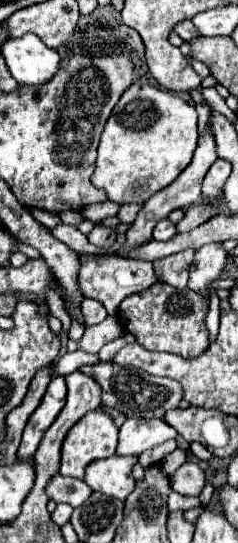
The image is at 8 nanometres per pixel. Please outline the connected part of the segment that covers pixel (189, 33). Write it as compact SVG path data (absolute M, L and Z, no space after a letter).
M188 20L188 22L180 22L180 24L176 24L176 28L174 28L174 32L182 38L182 40L196 40L196 38L200 38L200 32L196 30L196 26Z

